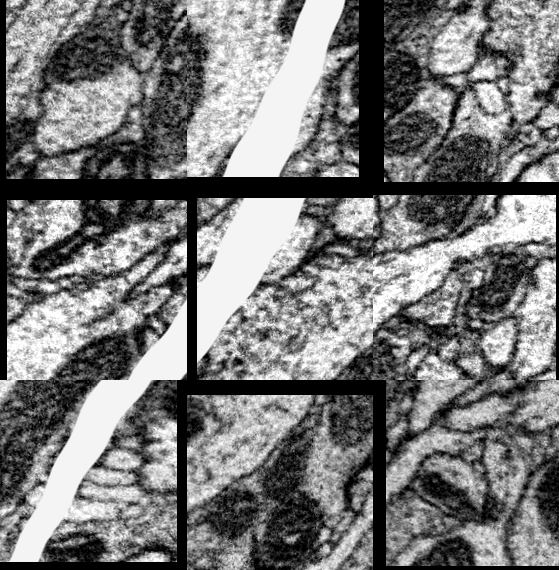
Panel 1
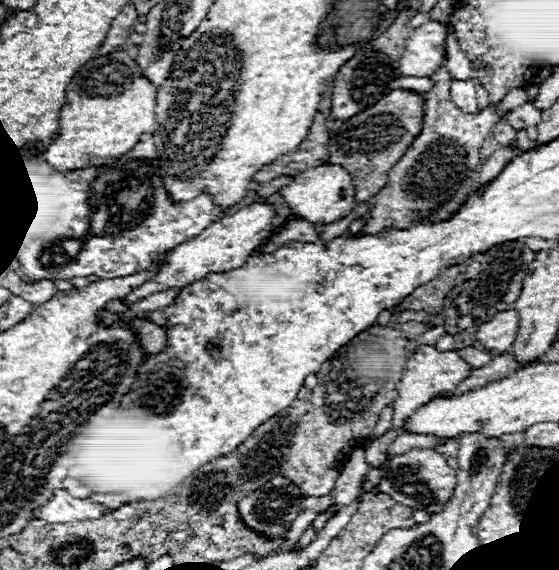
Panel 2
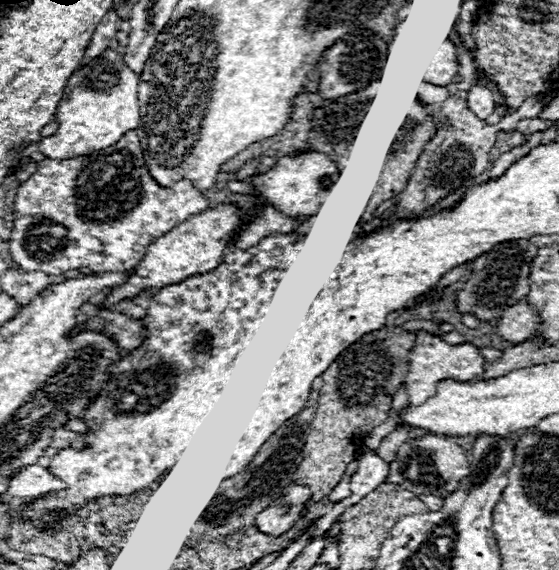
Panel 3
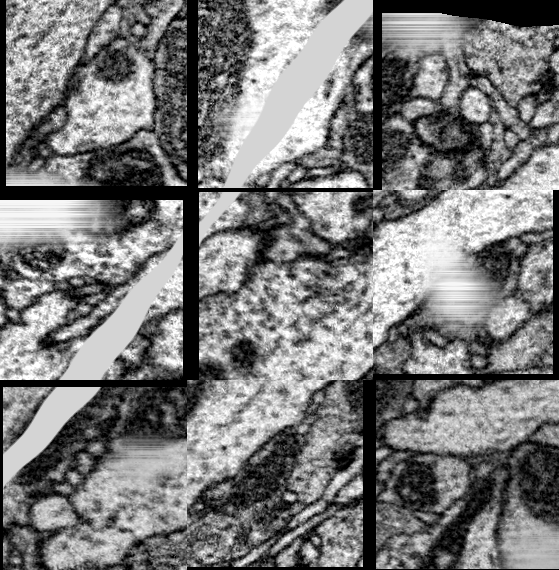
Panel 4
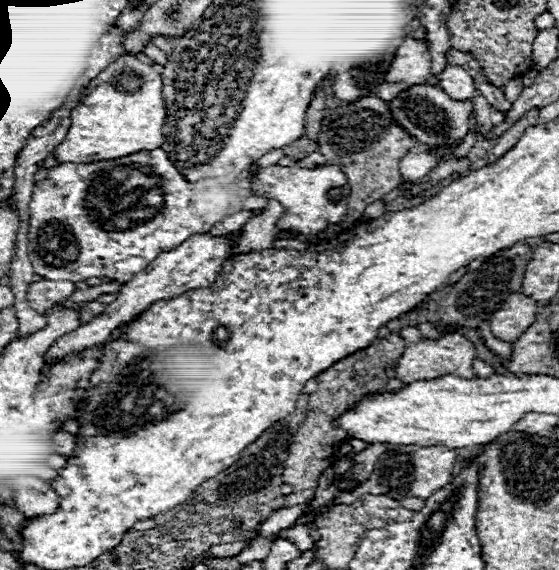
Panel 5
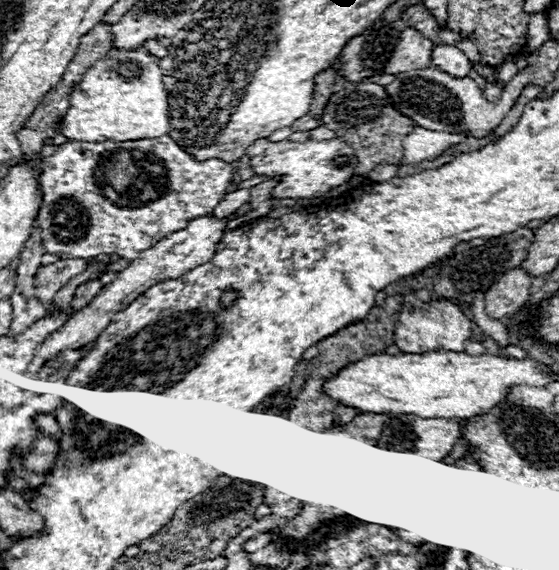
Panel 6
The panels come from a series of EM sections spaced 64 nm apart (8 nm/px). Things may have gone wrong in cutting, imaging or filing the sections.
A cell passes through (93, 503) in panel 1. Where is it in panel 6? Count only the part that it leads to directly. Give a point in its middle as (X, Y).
(14, 515)

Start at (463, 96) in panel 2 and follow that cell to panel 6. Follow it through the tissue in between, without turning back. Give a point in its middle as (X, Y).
(451, 60)

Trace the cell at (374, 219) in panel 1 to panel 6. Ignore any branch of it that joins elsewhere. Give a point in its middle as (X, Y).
(315, 167)

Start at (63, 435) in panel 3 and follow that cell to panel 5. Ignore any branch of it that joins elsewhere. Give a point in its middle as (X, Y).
(64, 443)

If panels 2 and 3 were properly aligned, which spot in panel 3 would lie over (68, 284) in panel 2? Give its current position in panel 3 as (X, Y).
(55, 276)

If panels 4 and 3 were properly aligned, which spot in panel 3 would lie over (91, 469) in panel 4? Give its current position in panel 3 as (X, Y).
(60, 440)

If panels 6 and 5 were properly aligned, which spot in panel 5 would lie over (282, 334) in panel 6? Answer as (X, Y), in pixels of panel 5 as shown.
(279, 370)

